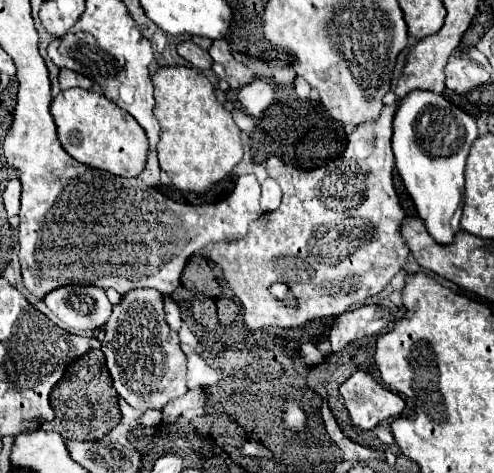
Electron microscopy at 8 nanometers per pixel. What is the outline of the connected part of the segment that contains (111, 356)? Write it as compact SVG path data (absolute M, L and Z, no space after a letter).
M153 288L131 290L113 306L113 314L105 324L105 338L101 350L107 360L109 374L117 394L133 408L163 408L169 400L187 392L185 370L187 360L179 348L179 368L175 368L175 336L177 332L167 324L163 310L165 294Z

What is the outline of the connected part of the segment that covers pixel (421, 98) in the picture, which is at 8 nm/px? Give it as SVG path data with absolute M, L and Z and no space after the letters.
M411 90L403 98L389 92L385 94L383 102L397 108L393 116L395 166L415 202L419 218L425 222L429 234L437 242L451 244L455 232L459 230L465 162L469 148L477 138L477 124L467 112L451 104L443 94L433 94L429 90Z

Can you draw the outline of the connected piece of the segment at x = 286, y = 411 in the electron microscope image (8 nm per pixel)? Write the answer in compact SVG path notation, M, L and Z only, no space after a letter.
M285 400L283 402L283 426L291 432L303 432L305 430L307 416L301 410L301 406L295 400Z

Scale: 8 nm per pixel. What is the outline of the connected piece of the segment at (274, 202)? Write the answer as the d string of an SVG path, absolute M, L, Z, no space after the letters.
M267 178L263 182L263 194L261 194L261 208L263 208L263 212L275 210L279 206L279 202L281 202L281 188L271 178Z

